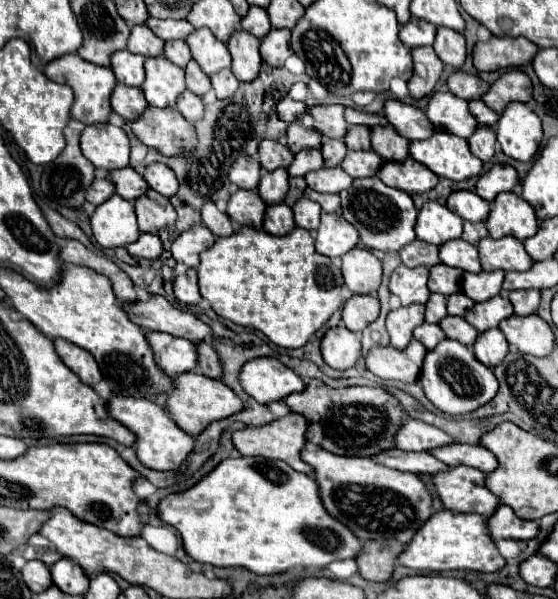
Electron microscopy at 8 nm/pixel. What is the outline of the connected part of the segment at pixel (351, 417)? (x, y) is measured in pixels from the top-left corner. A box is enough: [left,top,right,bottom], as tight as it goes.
[282,379,404,457]

